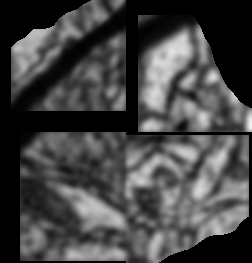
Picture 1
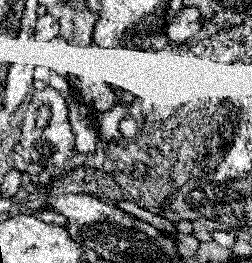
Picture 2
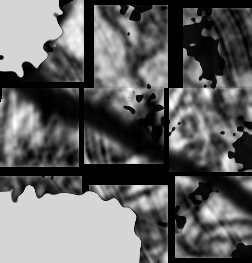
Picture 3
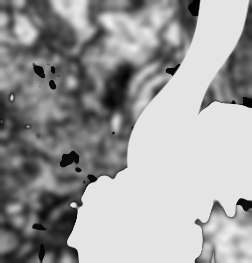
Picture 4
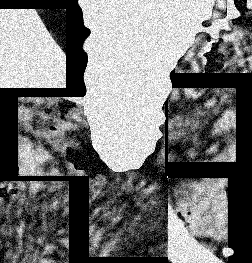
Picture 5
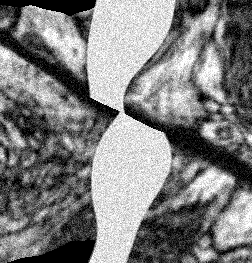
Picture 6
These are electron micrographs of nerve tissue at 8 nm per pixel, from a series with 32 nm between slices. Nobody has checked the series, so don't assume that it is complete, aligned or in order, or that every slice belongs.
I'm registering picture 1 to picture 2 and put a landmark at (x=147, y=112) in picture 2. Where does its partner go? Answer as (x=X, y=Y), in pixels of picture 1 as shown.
(x=111, y=61)

